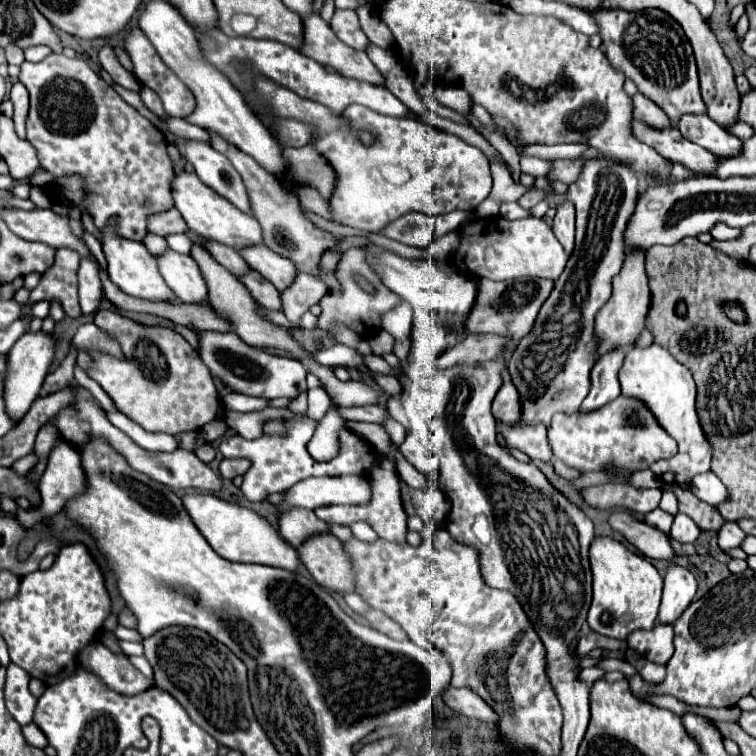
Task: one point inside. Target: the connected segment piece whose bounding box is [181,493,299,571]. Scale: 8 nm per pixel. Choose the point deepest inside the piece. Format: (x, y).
(235, 533)

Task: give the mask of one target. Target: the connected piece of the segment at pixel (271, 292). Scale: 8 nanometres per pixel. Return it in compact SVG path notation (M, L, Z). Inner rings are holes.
M247 271L245 275L239 277L239 281L245 285L245 289L251 293L251 297L265 305L267 309L277 309L281 311L281 299L279 299L279 291L267 281L263 279L259 273L255 271Z

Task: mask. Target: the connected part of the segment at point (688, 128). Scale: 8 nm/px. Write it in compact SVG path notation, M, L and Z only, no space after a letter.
M687 113L673 125L691 143L705 147L707 151L715 153L717 157L731 157L741 151L741 141L735 135L729 135L721 125L715 125L715 121L711 121L711 117L707 117L705 113L701 113L701 115Z

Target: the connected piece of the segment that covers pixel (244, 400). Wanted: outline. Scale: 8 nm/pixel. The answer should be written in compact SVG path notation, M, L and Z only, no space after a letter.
M232 392L222 399L222 405L227 411L251 412L261 411L268 407L269 400L250 397Z

